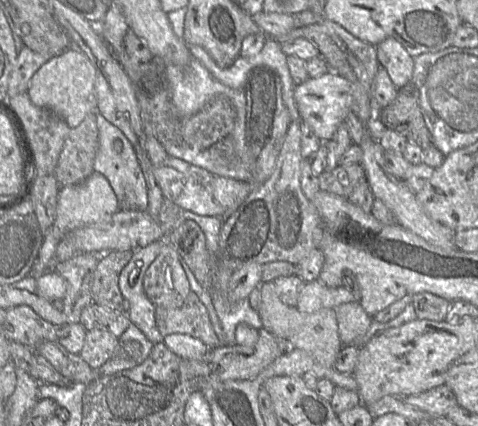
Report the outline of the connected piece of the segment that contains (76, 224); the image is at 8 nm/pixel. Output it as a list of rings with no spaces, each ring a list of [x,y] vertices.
[[[94,171],[85,181],[79,184],[61,187],[58,193],[55,221],[50,229],[45,231],[38,256],[29,275],[37,279],[37,277],[51,269],[56,247],[68,232],[101,222],[107,217],[111,217],[119,209],[119,202],[108,180],[97,171]]]

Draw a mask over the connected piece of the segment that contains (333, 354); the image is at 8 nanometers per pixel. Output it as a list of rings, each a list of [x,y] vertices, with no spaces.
[[[273,281],[262,282],[259,290],[261,304],[257,312],[263,328],[288,348],[304,350],[321,365],[334,367],[336,358],[343,347],[339,336],[336,309],[322,309],[315,313],[300,312],[296,307],[286,305],[281,301]]]

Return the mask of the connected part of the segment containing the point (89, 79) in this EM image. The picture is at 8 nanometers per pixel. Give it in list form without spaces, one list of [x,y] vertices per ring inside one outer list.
[[[69,47],[52,57],[34,73],[26,92],[34,105],[50,109],[72,129],[78,126],[87,114],[97,110],[95,79],[96,71],[87,55],[76,47]]]

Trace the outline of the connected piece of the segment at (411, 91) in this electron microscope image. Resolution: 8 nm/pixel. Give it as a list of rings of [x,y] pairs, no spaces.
[[[411,81],[398,88],[396,98],[388,106],[376,108],[375,116],[380,118],[387,129],[394,130],[425,149],[433,142],[420,108],[419,97],[419,90]]]

